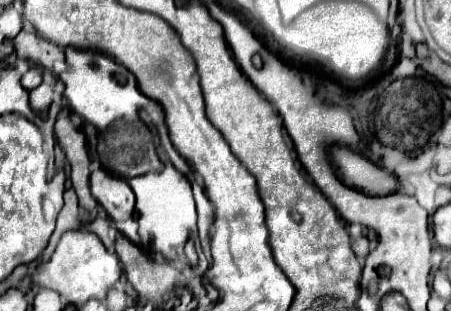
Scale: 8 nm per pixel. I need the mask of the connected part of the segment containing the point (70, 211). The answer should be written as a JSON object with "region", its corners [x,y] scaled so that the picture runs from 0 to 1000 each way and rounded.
{"region":[[[160,605],[155,611],[146,611],[146,624],[142,624],[142,669],[133,675],[133,688],[129,688],[129,720],[124,720],[124,746],[115,752],[115,765],[111,765],[111,785],[106,785],[106,797],[102,797],[102,823],[120,804],[120,791],[129,785],[129,772],[133,772],[133,759],[142,752],[142,746],[151,746],[151,740],[173,740],[182,720],[177,720],[177,662],[173,662],[173,637],[169,637],[169,617],[160,617]]]}

